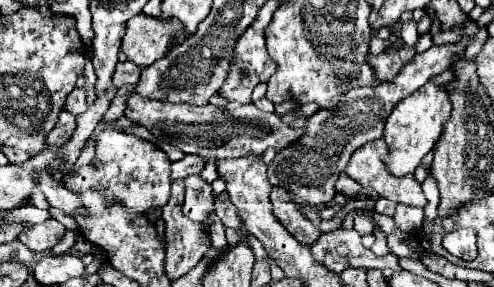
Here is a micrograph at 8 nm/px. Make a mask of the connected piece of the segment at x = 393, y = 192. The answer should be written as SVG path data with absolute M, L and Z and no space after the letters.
M384 139L366 143L350 157L346 173L360 185L368 189L372 187L384 199L414 207L426 207L428 201L424 197L422 185L414 179L414 175L396 177L386 171L386 163L382 163L382 157L388 153L390 151L386 151Z

